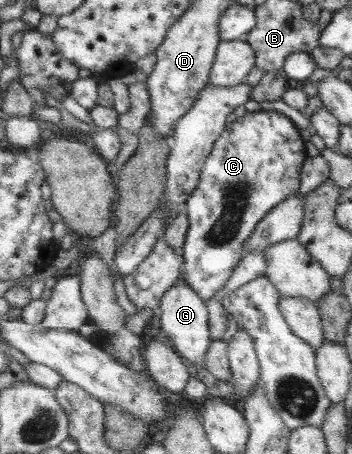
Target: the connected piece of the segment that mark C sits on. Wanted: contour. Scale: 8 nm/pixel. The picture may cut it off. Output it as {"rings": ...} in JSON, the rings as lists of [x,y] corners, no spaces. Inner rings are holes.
{"rings":[[[246,112],[227,125],[205,162],[197,190],[187,202],[189,232],[184,246],[184,278],[204,300],[214,298],[225,288],[244,257],[245,243],[264,216],[300,191],[302,168],[307,157],[306,141],[300,130],[282,112]]]}

